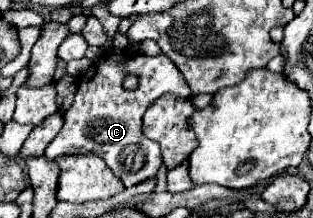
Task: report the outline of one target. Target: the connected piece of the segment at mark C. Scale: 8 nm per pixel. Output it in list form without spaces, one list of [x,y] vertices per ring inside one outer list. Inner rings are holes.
[[[118,50],[104,54],[80,80],[74,104],[68,112],[64,112],[64,128],[48,144],[44,156],[48,160],[56,160],[68,154],[96,154],[124,182],[126,188],[154,178],[162,164],[162,154],[156,142],[142,136],[142,116],[146,108],[164,92],[180,92],[182,98],[188,98],[188,84],[182,78],[182,72],[164,54],[156,58],[148,58],[144,54],[130,54],[130,58],[126,58],[126,52]],[[126,74],[138,76],[138,88],[134,92],[122,88]]]

